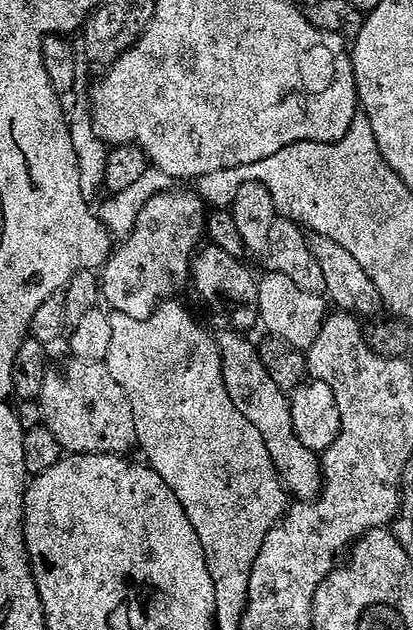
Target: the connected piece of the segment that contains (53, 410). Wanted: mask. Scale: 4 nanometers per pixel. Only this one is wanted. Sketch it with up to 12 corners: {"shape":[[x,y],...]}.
{"shape":[[105,361],[47,369],[42,421],[71,454],[129,455],[132,404]]}

